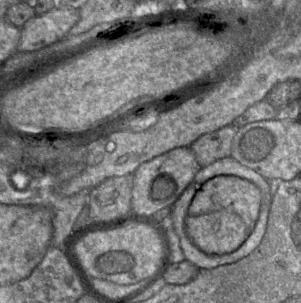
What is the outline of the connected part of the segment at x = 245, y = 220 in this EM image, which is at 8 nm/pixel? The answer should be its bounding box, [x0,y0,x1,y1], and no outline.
[185,175,261,254]

